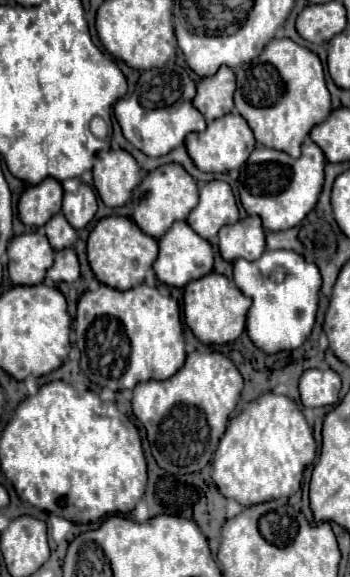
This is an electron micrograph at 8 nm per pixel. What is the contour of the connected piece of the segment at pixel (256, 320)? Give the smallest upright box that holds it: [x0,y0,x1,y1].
[233,250,321,354]

